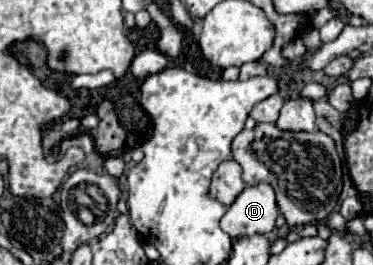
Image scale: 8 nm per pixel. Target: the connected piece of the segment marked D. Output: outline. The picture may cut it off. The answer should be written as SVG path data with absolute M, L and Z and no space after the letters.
M270 184L248 186L222 216L220 228L230 238L268 234L274 228L278 214L280 210Z

